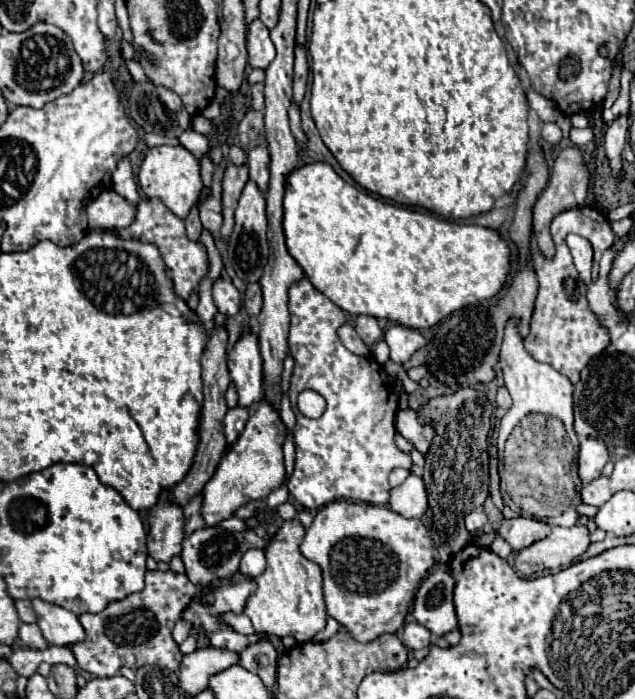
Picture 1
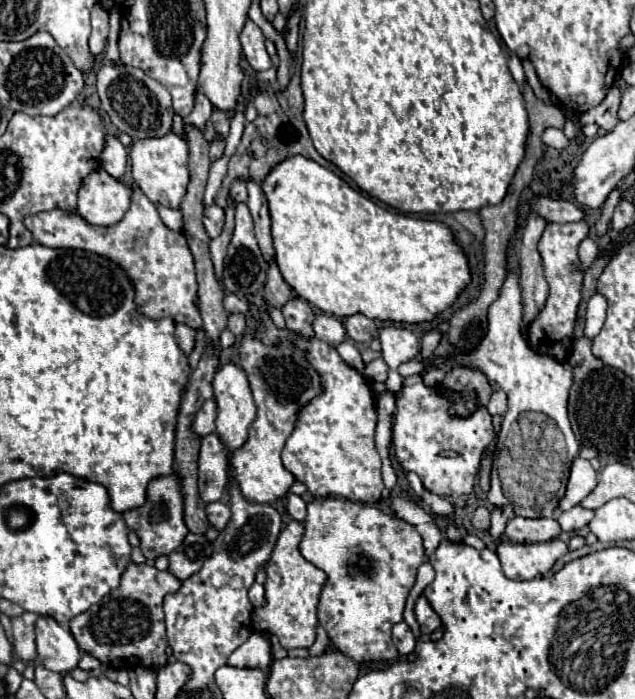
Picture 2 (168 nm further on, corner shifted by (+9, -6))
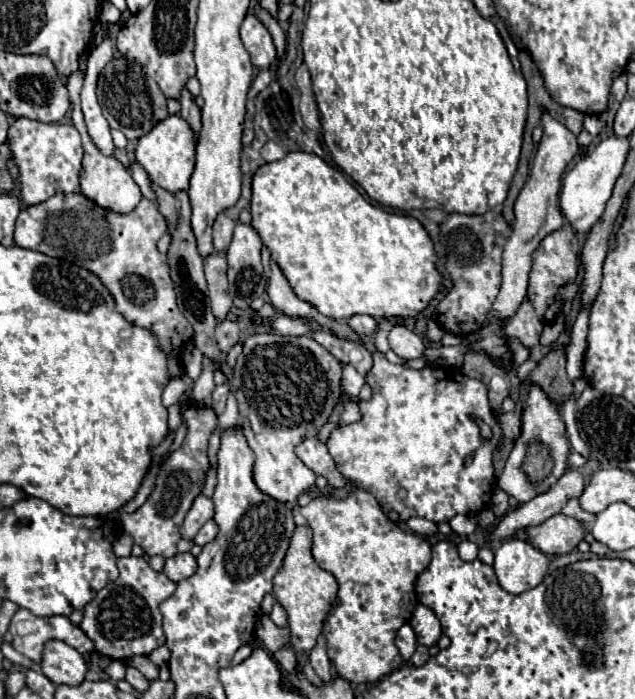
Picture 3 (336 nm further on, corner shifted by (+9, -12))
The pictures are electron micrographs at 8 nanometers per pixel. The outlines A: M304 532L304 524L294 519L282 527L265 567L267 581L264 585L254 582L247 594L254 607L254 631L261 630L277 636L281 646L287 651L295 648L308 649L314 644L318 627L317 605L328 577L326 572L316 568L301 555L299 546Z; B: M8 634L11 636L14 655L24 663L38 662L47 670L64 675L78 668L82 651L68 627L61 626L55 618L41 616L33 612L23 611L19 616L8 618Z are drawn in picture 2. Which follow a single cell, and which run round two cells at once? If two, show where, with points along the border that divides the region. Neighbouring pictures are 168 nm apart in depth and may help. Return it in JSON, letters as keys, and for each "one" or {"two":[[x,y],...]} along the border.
{"A":{"two":[[264,585],[265,602],[254,609]]},"B":{"two":[[41,616],[35,622],[36,661]]}}

